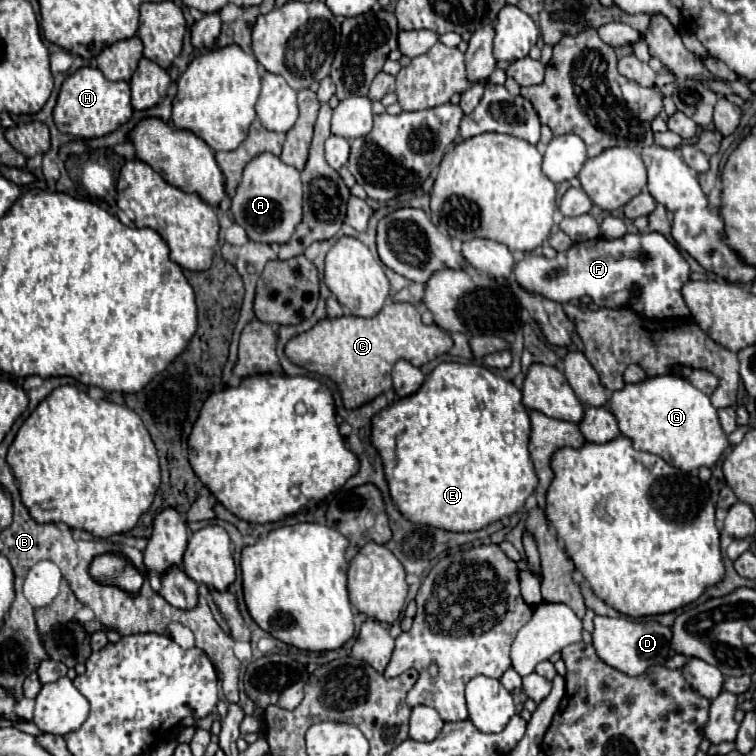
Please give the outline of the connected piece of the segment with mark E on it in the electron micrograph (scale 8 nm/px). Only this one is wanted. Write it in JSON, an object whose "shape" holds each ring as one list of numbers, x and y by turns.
{"shape":[[442,362,438,364,432,374,428,376,426,384,412,396,402,398,398,402,394,402,392,406,388,406,386,410,380,410,374,418,372,418,372,444,374,448,380,452,382,464,384,464,384,474,388,480,388,486,392,482,392,500,398,506,398,510,416,524,426,524,426,526,436,526,442,530,452,530,452,532,476,532,486,528,492,522,498,522,504,516,512,516,514,512,518,512,526,498,530,494,534,494,536,486,538,486,538,478,528,454,528,442,530,442,530,414,522,404,522,392,508,380,504,380,502,376,490,372,484,366,476,366,476,364,460,364,460,362]]}

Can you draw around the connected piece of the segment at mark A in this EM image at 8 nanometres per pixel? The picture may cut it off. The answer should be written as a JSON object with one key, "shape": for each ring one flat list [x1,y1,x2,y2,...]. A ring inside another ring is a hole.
{"shape":[[260,154,244,168,244,178,232,198,230,208,234,222,246,230,250,240,266,244,284,244,292,238,302,218,302,182,294,166,284,164,274,154]]}

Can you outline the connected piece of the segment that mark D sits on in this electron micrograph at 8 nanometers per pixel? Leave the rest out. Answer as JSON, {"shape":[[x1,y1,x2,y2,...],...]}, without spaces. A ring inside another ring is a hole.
{"shape":[[596,616,594,618,594,648,598,656,612,668,628,674,628,676,640,676,644,670,652,666,664,666,664,662,674,654,670,642,672,642,672,630,666,626,660,626,658,622,630,622,624,616,608,618,608,616]]}

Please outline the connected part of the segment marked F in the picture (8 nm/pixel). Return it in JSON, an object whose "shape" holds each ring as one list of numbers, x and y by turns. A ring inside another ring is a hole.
{"shape":[[656,232,624,234,616,240,596,238,580,244,576,242,554,258,530,254,516,264,514,274,522,288,542,294,554,302,570,302,590,296,598,308,630,308,644,318,672,320,690,316,680,292,690,280,690,266,678,248]]}

